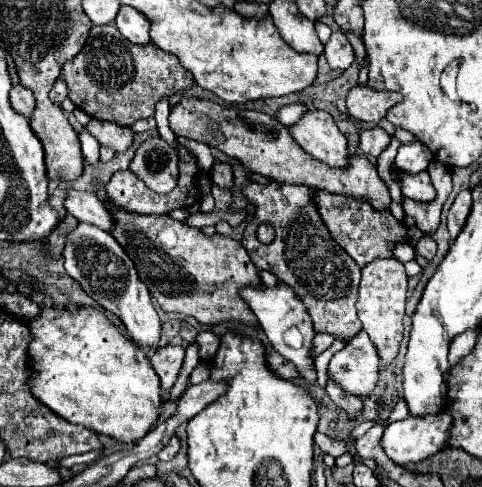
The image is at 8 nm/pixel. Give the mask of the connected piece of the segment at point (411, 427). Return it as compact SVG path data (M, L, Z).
M449 410L437 416L409 416L405 420L391 422L385 426L381 446L395 464L421 462L425 456L447 446L449 422Z

